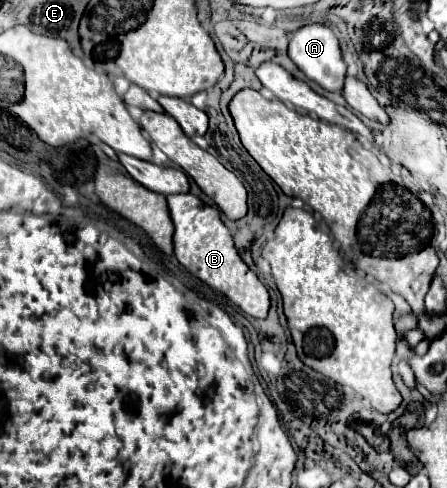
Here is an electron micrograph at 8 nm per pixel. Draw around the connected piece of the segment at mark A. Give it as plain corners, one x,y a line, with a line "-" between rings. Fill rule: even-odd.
306,25
306,27
298,29
290,39
288,53
290,53
292,61
298,65
298,69
308,79
318,83
326,91
334,91
334,93
342,91
344,77
346,77
346,63
342,61
338,39
336,39
336,35
332,33
330,27
326,27
326,25

